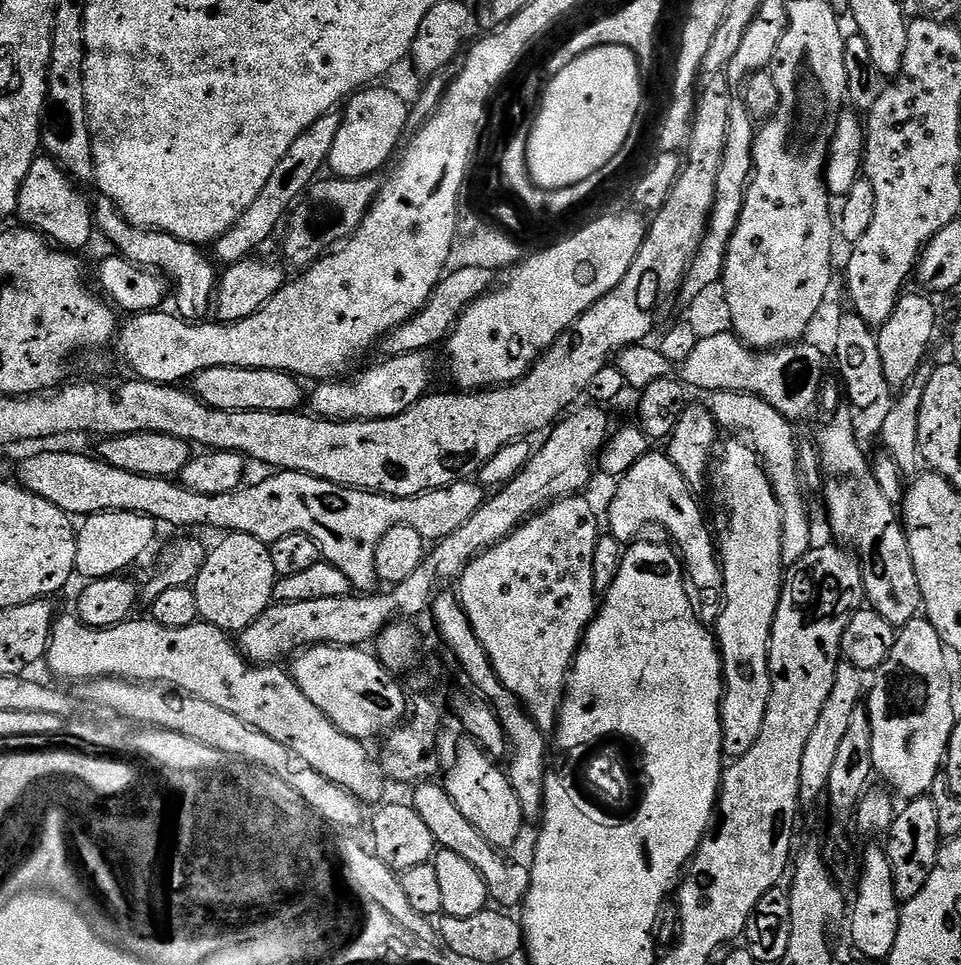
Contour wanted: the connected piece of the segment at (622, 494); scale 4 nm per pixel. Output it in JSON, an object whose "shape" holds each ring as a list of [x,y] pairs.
{"shape":[[[650,450],[630,470],[619,477],[616,493],[608,504],[607,531],[621,544],[628,546],[647,524],[661,524],[668,531],[667,539],[678,549],[687,583],[694,593],[696,614],[700,623],[714,626],[724,607],[724,568],[720,564],[718,540],[708,529],[708,520],[696,501],[697,493],[686,482],[678,467],[663,451]]]}

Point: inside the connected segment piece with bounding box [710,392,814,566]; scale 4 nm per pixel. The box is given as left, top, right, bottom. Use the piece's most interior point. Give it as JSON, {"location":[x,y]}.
{"location":[770,434]}

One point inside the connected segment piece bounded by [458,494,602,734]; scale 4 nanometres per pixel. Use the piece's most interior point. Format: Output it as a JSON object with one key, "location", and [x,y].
{"location":[530,599]}

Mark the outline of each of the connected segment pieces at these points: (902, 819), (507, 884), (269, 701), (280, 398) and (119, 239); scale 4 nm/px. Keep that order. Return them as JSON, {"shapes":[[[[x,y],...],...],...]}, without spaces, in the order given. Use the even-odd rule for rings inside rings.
{"shapes":[[[[915,797],[905,809],[902,808],[892,821],[888,831],[886,851],[888,861],[894,870],[894,886],[896,896],[902,902],[913,900],[930,880],[937,865],[937,854],[942,847],[942,837],[938,828],[937,807],[931,797]]],[[[436,782],[417,783],[411,789],[413,792],[410,803],[414,810],[418,810],[418,815],[423,818],[426,826],[433,832],[437,845],[443,851],[453,852],[461,856],[461,858],[466,858],[466,862],[470,862],[470,866],[474,866],[474,870],[478,870],[478,874],[482,874],[482,878],[488,887],[488,895],[495,903],[496,900],[500,903],[497,905],[508,910],[512,910],[515,904],[516,907],[523,905],[524,898],[528,895],[528,887],[532,877],[530,868],[526,865],[519,865],[507,851],[501,850],[495,844],[491,844],[480,833],[478,827],[474,826],[458,810],[454,798],[447,792],[445,785],[440,782],[438,784],[432,783]]],[[[61,615],[52,625],[52,639],[48,641],[48,654],[46,665],[56,676],[64,680],[84,682],[89,680],[131,680],[142,684],[163,684],[171,686],[181,692],[188,692],[191,696],[206,698],[213,706],[221,710],[230,710],[230,714],[242,718],[250,726],[262,730],[262,734],[270,734],[274,742],[282,742],[282,746],[291,748],[293,754],[302,758],[318,774],[330,778],[338,786],[352,792],[362,802],[368,800],[379,801],[384,792],[385,773],[381,765],[372,761],[372,756],[367,752],[365,745],[359,740],[340,732],[306,694],[297,686],[287,671],[283,672],[280,666],[257,666],[249,662],[244,653],[234,643],[227,631],[216,628],[213,624],[197,622],[190,626],[182,626],[182,630],[170,630],[170,626],[162,626],[157,620],[145,618],[136,620],[129,618],[124,623],[113,628],[91,628],[86,626],[75,615]]],[[[218,366],[217,368],[211,368],[205,372],[200,372],[194,377],[194,387],[195,395],[200,397],[200,401],[203,404],[209,404],[211,408],[217,408],[218,410],[234,410],[235,412],[249,412],[250,410],[266,410],[267,412],[295,412],[301,407],[300,403],[305,403],[306,400],[306,388],[304,388],[299,379],[293,376],[291,372],[279,372],[277,368],[231,368],[230,366]]],[[[100,198],[97,201],[94,204],[94,224],[99,235],[101,232],[116,247],[113,249],[130,262],[139,264],[141,268],[151,268],[167,277],[174,289],[175,311],[180,319],[189,322],[207,321],[214,308],[218,287],[217,261],[209,253],[208,257],[201,245],[180,240],[169,232],[135,228],[130,221],[124,219],[112,200]]]]}

